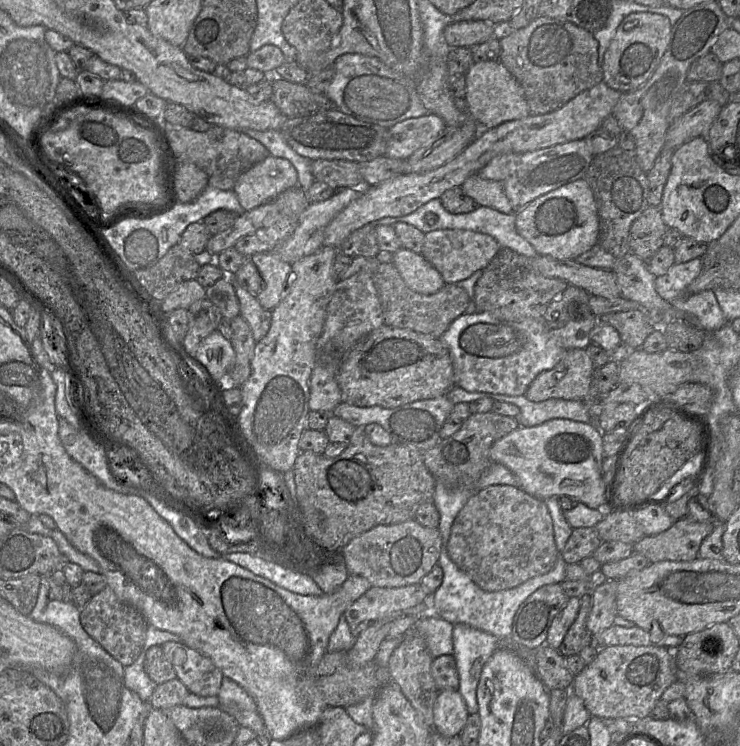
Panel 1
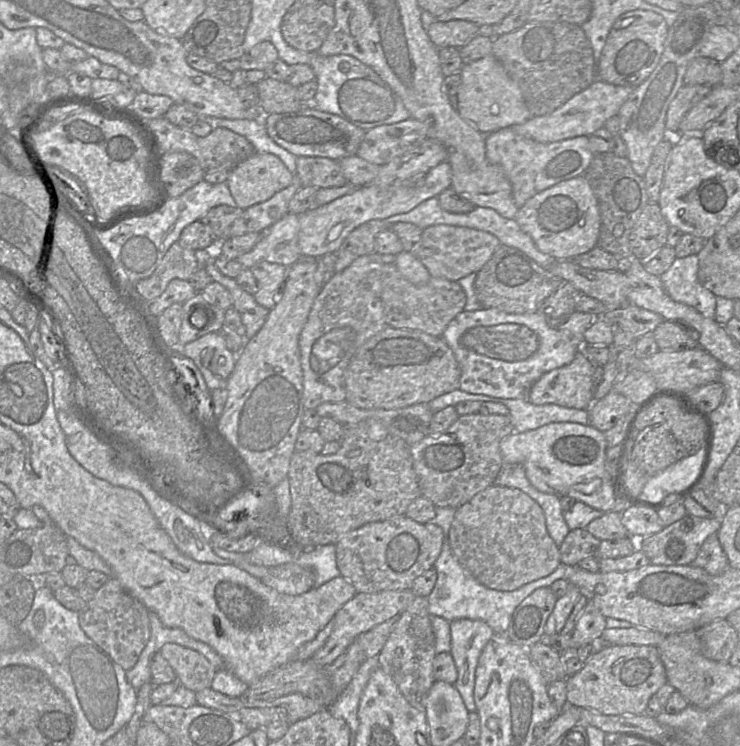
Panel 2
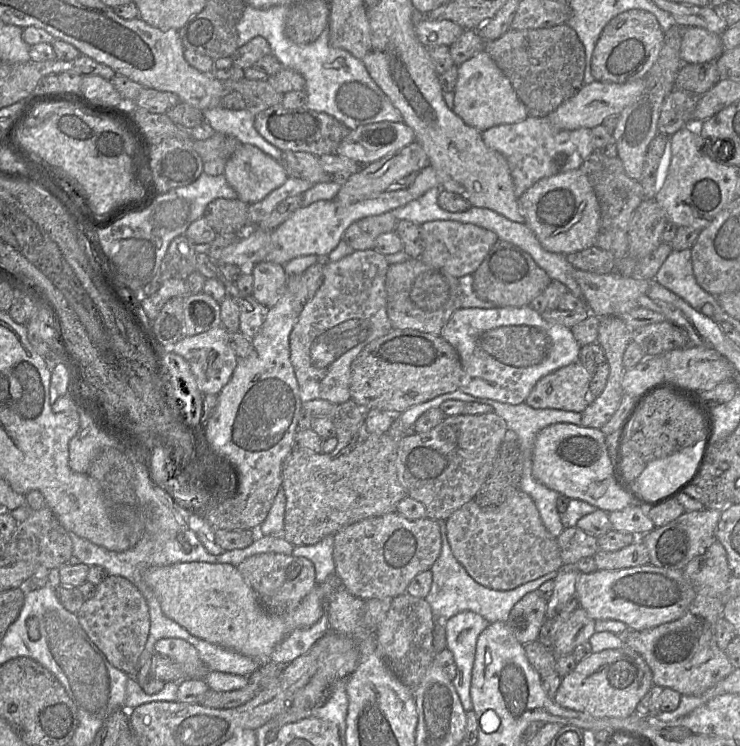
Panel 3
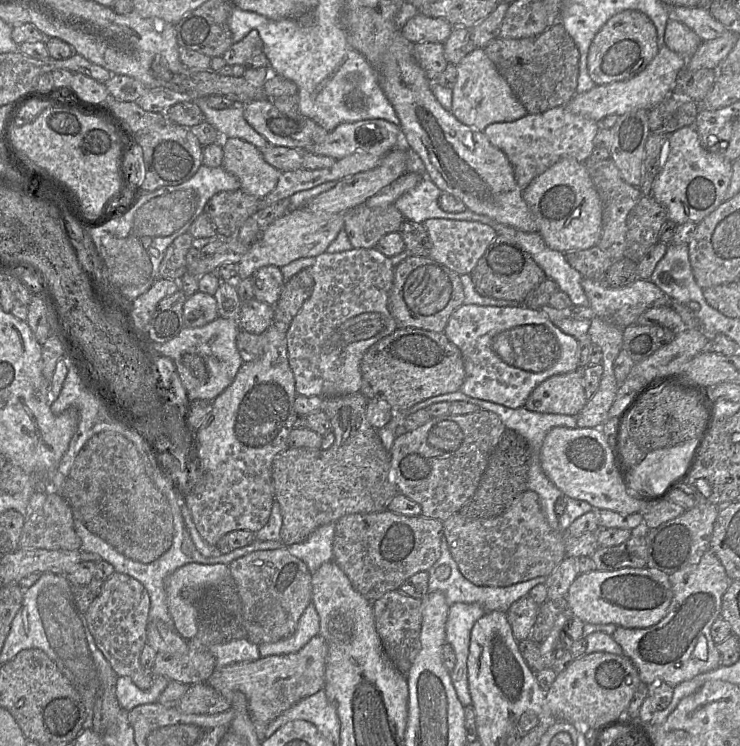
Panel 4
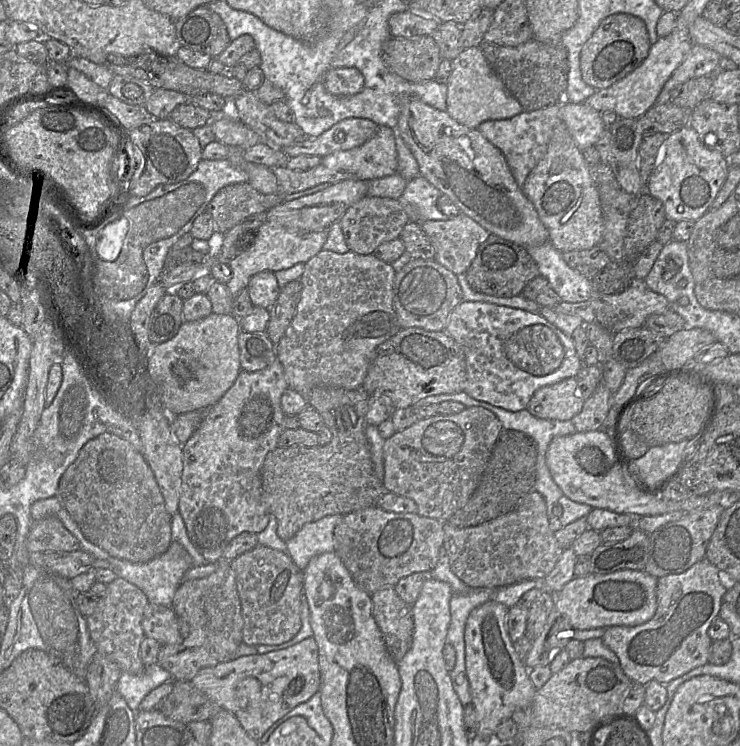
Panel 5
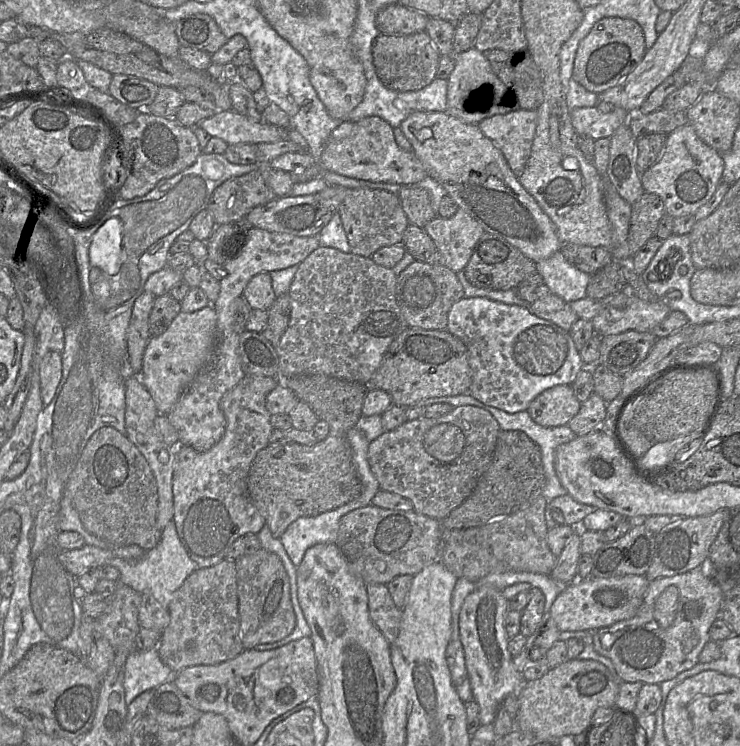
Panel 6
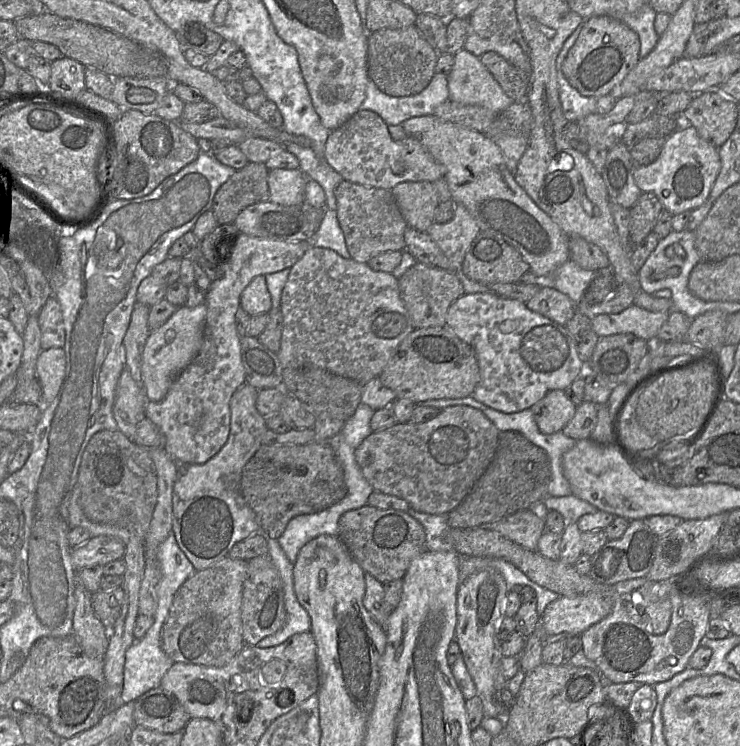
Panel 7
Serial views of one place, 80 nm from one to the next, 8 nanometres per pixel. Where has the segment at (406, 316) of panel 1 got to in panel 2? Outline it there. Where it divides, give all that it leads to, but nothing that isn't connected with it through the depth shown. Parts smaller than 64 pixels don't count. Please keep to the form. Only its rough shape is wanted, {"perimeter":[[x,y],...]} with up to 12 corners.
{"perimeter":[[381,270],[387,326],[441,337],[464,311],[457,281]]}

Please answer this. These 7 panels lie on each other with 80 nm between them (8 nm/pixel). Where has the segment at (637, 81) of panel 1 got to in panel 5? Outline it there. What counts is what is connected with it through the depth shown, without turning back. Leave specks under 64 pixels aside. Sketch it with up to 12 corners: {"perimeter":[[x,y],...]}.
{"perimeter":[[627,13],[602,20],[581,50],[582,79],[607,88],[651,46]]}

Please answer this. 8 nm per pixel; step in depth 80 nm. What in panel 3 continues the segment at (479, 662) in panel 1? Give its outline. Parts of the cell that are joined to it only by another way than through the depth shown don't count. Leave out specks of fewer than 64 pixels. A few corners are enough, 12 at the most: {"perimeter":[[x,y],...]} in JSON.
{"perimeter":[[471,611],[445,622],[457,668],[451,682],[466,712],[477,639],[490,623]]}

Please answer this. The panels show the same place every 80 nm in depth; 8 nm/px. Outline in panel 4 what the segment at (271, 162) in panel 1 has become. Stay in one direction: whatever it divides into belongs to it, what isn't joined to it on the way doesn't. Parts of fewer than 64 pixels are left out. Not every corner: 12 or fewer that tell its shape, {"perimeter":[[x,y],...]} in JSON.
{"perimeter":[[222,138],[223,168],[264,198],[280,171],[253,144]]}

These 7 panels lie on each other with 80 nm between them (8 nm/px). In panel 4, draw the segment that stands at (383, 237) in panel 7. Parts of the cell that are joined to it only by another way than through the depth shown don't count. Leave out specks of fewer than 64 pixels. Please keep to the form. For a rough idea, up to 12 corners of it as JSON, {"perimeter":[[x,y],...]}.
{"perimeter":[[395,204],[359,205],[344,214],[353,248],[373,248],[399,232]]}

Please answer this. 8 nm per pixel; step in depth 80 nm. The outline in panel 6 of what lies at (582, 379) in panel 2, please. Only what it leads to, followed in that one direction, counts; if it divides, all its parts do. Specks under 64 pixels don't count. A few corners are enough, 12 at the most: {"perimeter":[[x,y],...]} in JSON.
{"perimeter":[[571,385],[540,393],[527,411],[543,427],[559,427],[579,412]]}

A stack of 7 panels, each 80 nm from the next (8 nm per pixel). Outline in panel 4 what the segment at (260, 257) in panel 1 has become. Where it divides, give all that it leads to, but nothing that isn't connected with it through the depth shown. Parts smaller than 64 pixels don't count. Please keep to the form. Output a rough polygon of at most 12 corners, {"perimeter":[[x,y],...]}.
{"perimeter":[[281,268],[252,275],[254,298],[275,305],[286,283]]}

